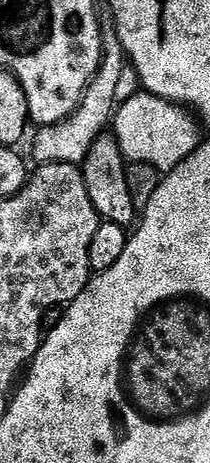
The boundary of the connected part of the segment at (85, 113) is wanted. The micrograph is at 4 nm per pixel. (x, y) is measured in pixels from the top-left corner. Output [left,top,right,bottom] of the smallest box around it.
[31,31,125,165]

